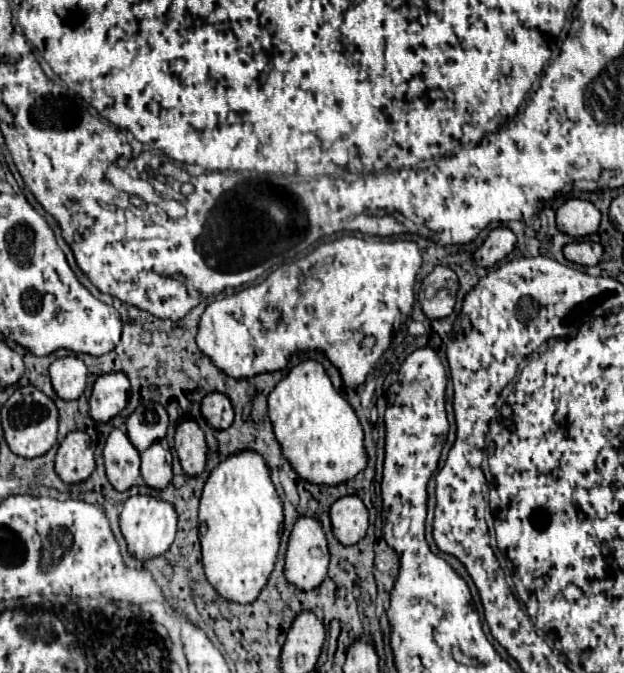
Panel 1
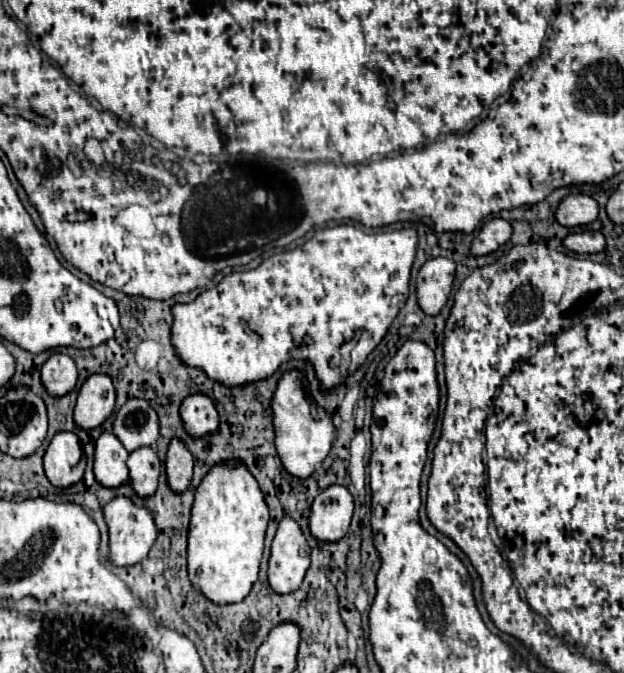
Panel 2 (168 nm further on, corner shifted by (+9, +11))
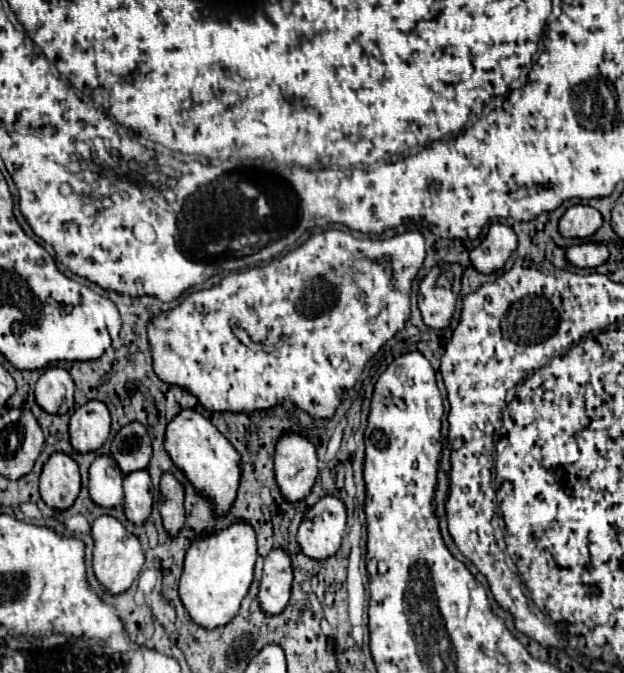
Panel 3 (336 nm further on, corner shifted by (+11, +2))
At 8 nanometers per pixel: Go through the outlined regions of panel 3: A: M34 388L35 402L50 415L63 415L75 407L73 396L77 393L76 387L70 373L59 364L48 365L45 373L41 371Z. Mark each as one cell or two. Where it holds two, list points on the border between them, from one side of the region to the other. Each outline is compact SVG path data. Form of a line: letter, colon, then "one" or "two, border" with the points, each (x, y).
A: one

